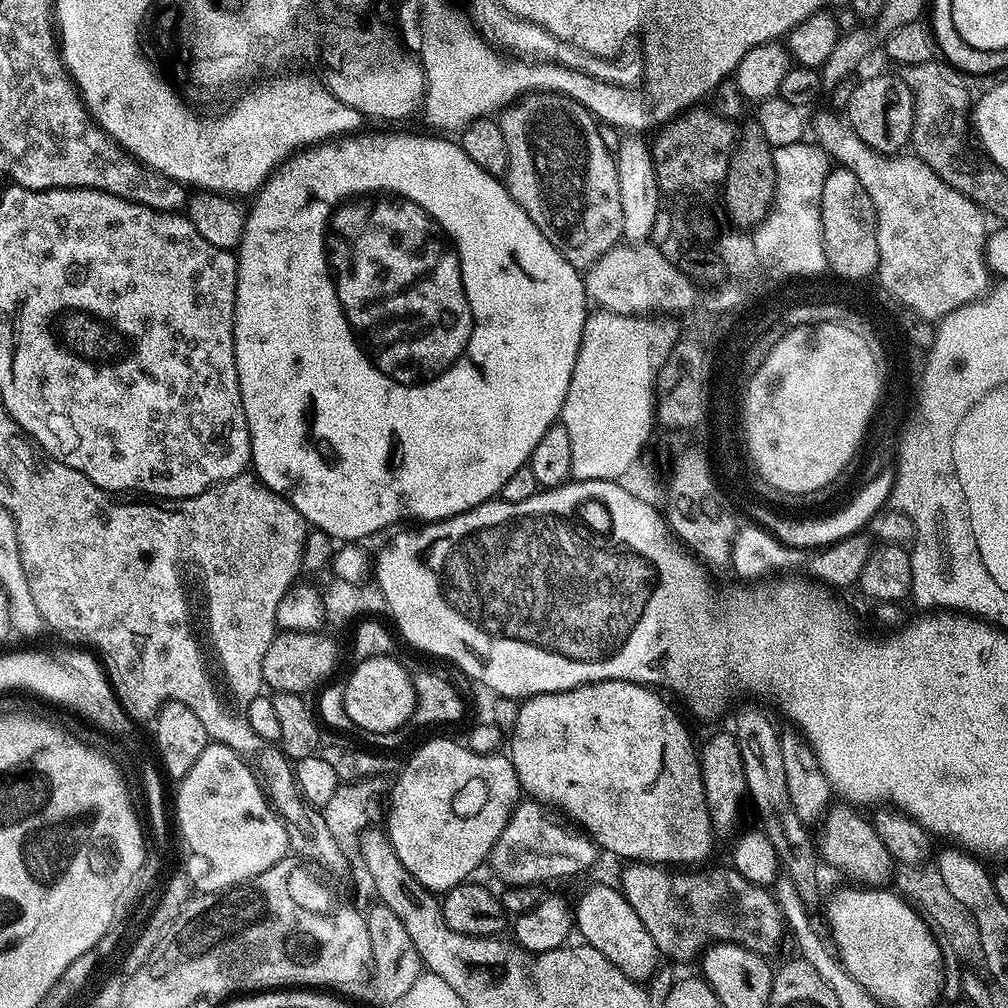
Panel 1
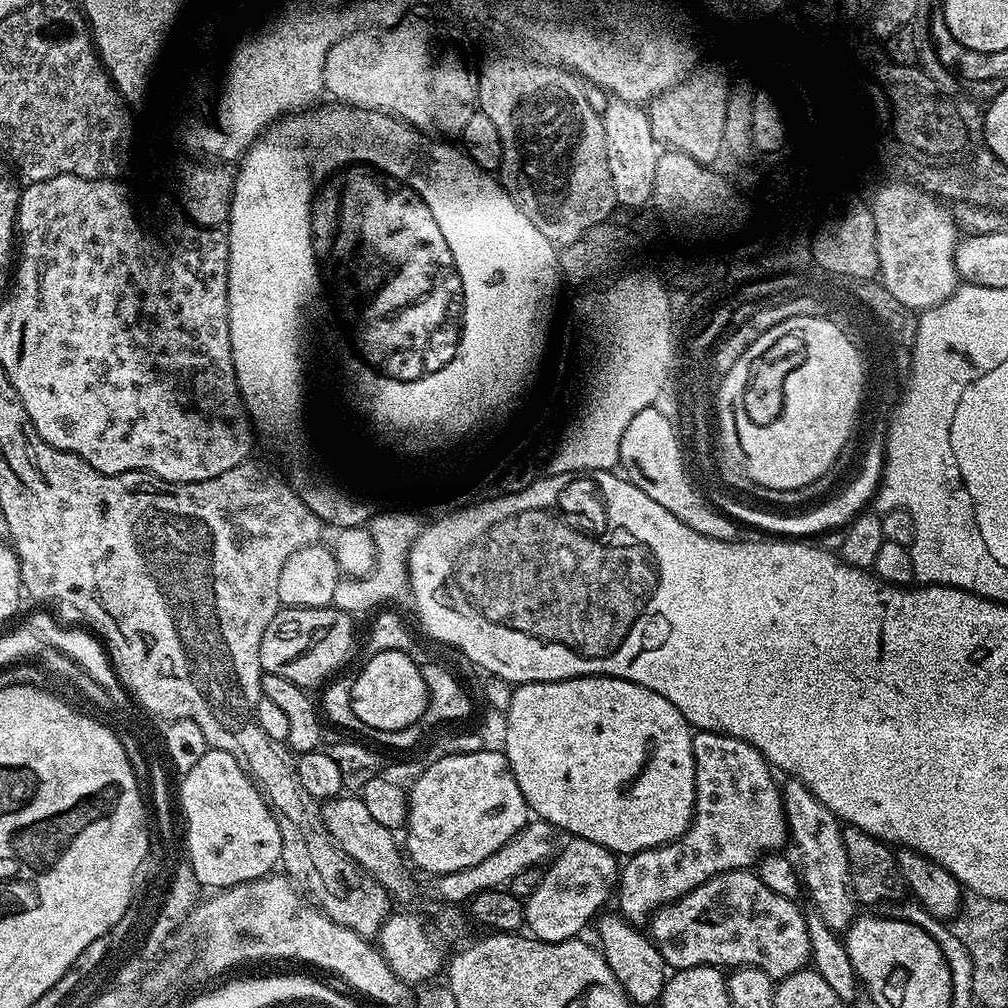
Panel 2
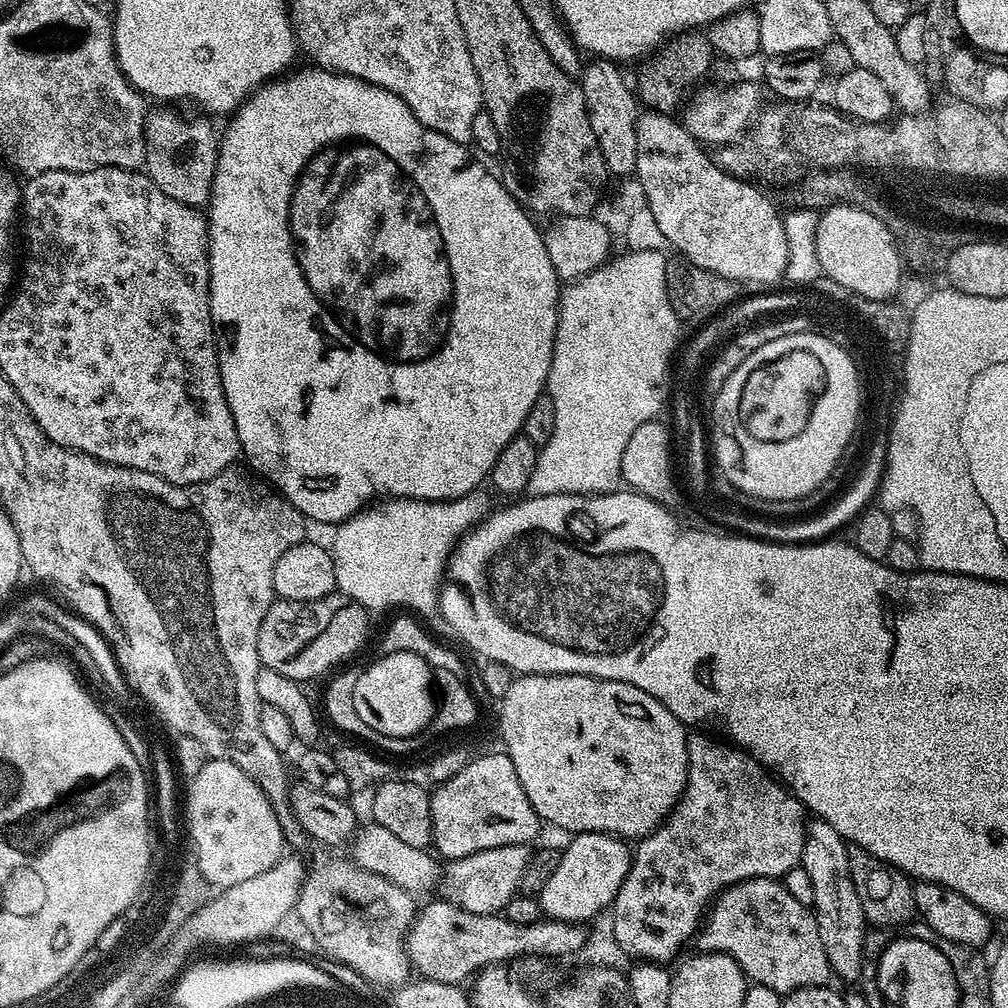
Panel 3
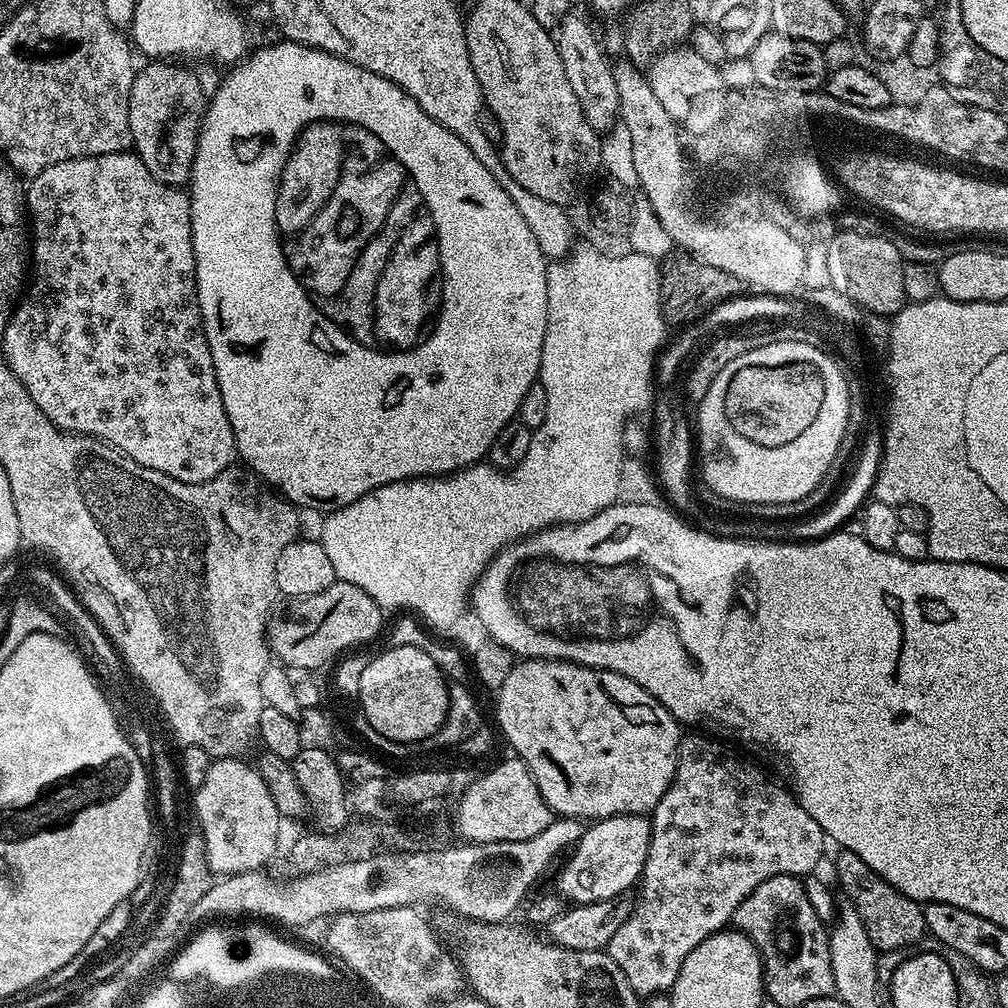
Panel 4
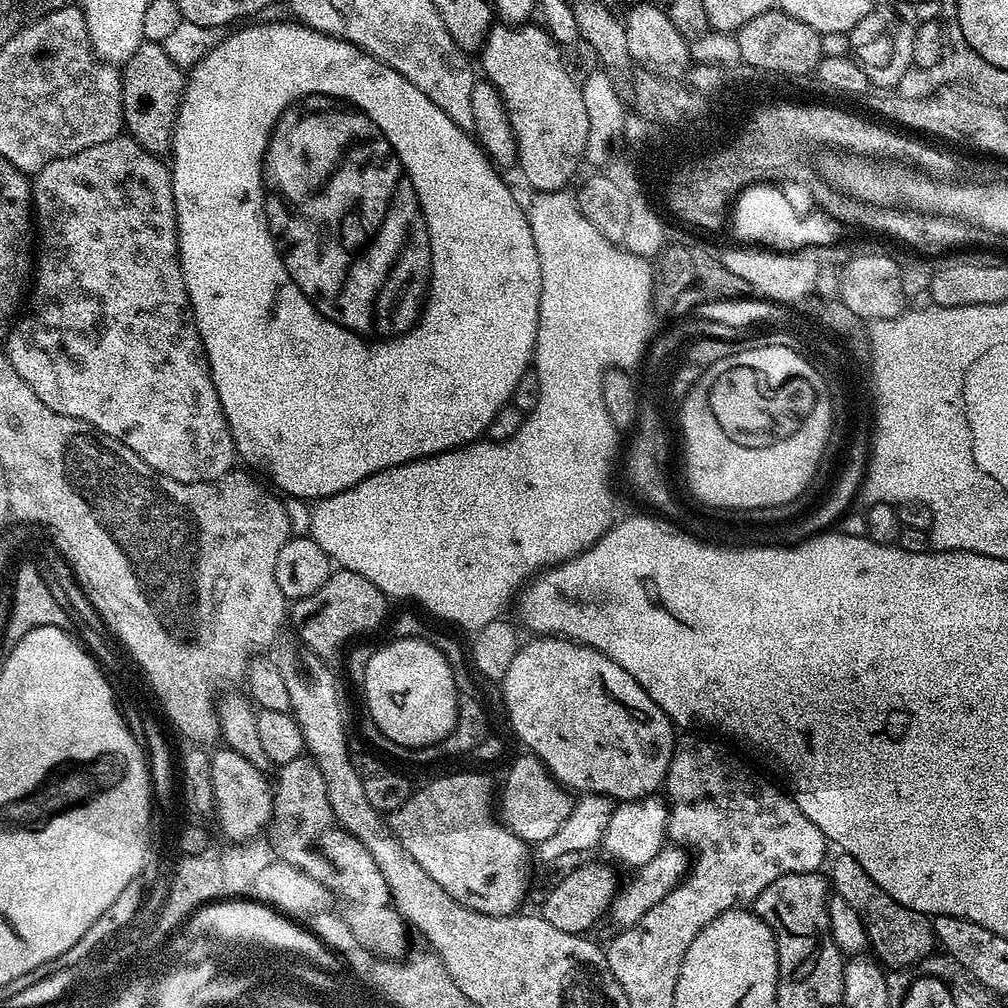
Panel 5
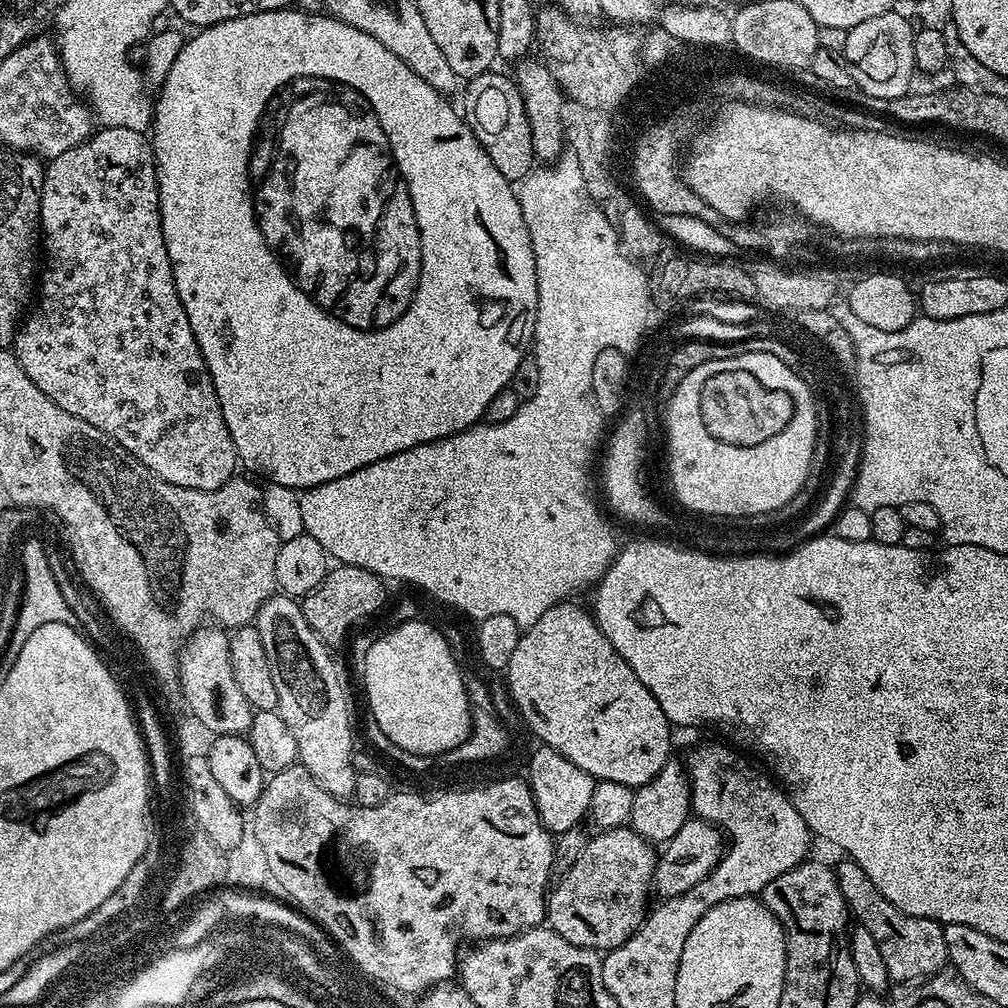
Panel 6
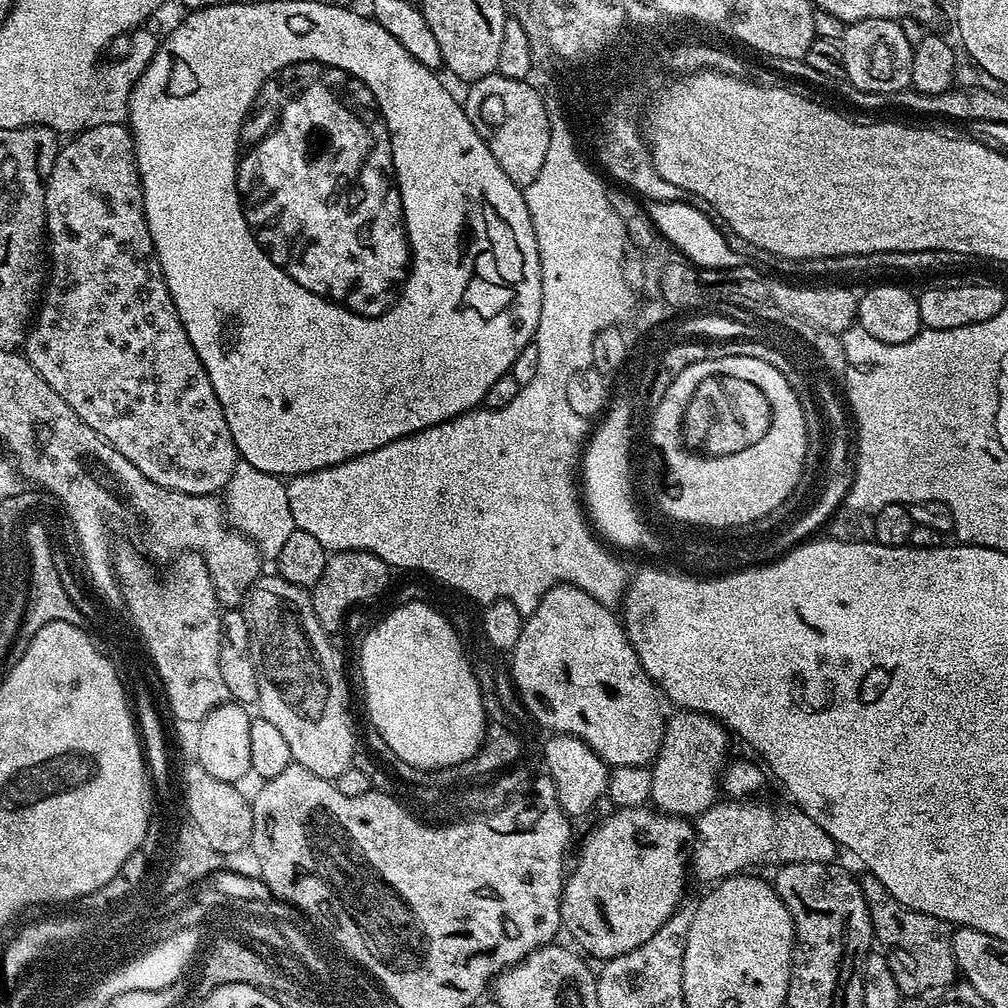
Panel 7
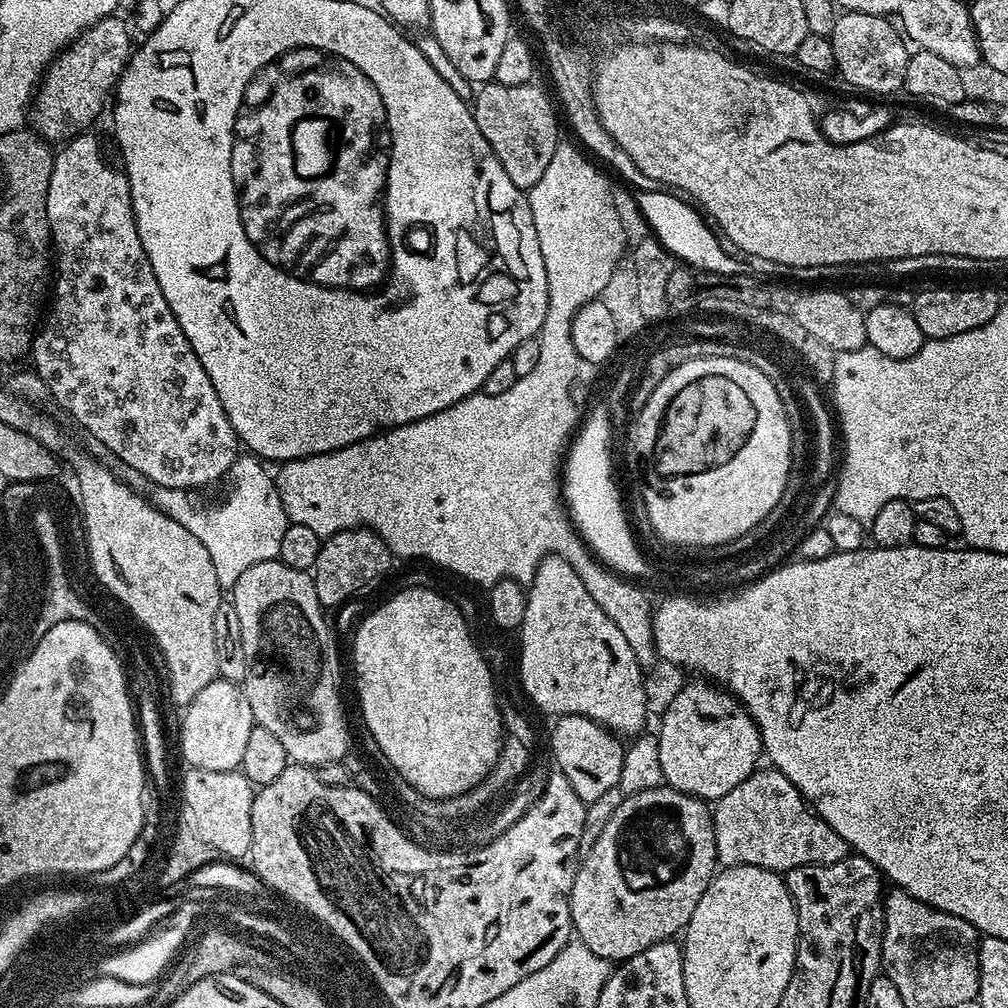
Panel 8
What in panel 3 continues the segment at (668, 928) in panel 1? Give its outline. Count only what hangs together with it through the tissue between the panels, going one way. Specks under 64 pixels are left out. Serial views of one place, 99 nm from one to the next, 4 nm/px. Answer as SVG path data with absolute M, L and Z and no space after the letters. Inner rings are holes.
M759 876L753 880L747 880L741 884L730 886L725 892L720 893L715 900L712 901L711 908L708 909L695 937L695 947L702 952L721 952L730 958L734 958L734 962L738 962L738 966L744 971L745 977L752 984L761 984L762 986L770 986L770 990L781 994L787 994L798 990L799 988L823 988L829 983L828 979L833 979L834 973L830 962L826 958L826 950L822 950L822 937L818 935L818 922L816 921L816 913L811 908L802 906L802 902L798 902L794 898L794 894L790 894L787 883L781 882L779 879L770 876Z

